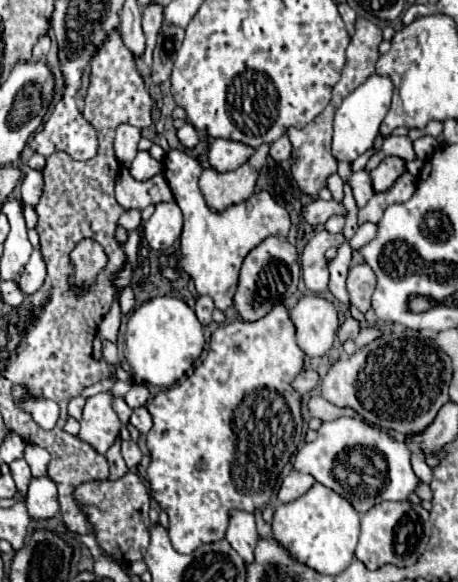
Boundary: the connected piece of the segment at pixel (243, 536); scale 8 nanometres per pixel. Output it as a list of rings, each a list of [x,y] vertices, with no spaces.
[[[233,511],[225,539],[243,557],[243,561],[247,565],[251,565],[253,551],[255,551],[255,545],[259,539],[257,529],[255,529],[255,515],[245,513],[245,511]]]

